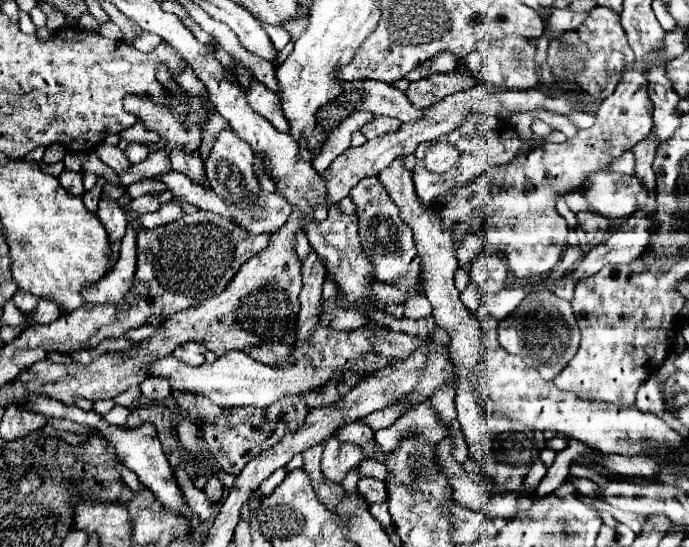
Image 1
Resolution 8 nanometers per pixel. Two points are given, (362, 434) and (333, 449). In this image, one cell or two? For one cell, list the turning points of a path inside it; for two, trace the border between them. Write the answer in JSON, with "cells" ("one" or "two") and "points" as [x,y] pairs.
{"cells":"two","points":[[333,436],[342,443],[355,443],[357,444],[357,446],[363,447],[366,457]]}

